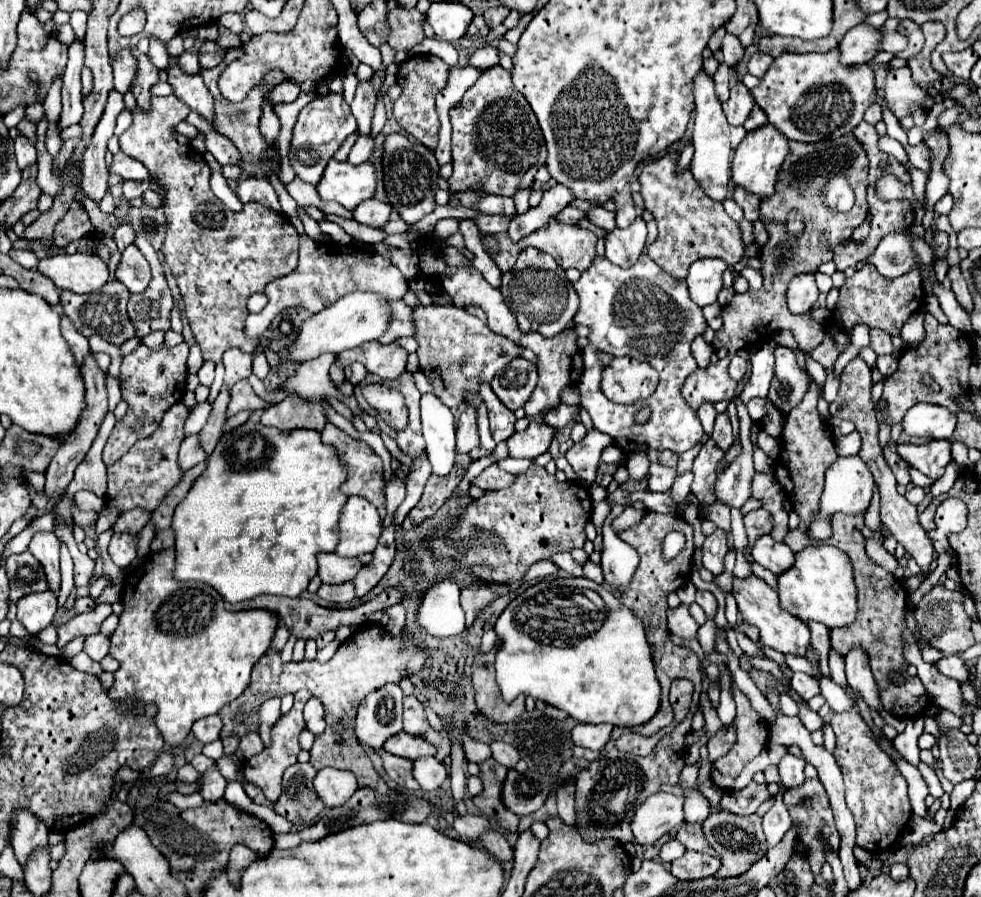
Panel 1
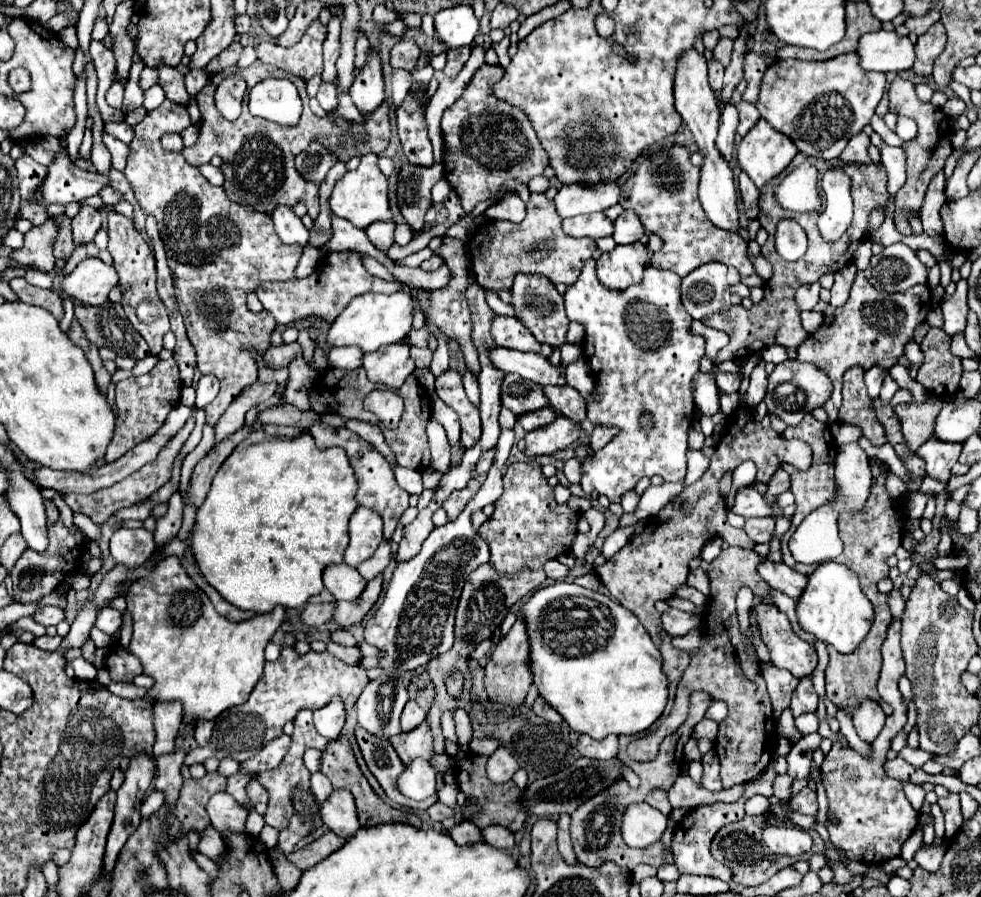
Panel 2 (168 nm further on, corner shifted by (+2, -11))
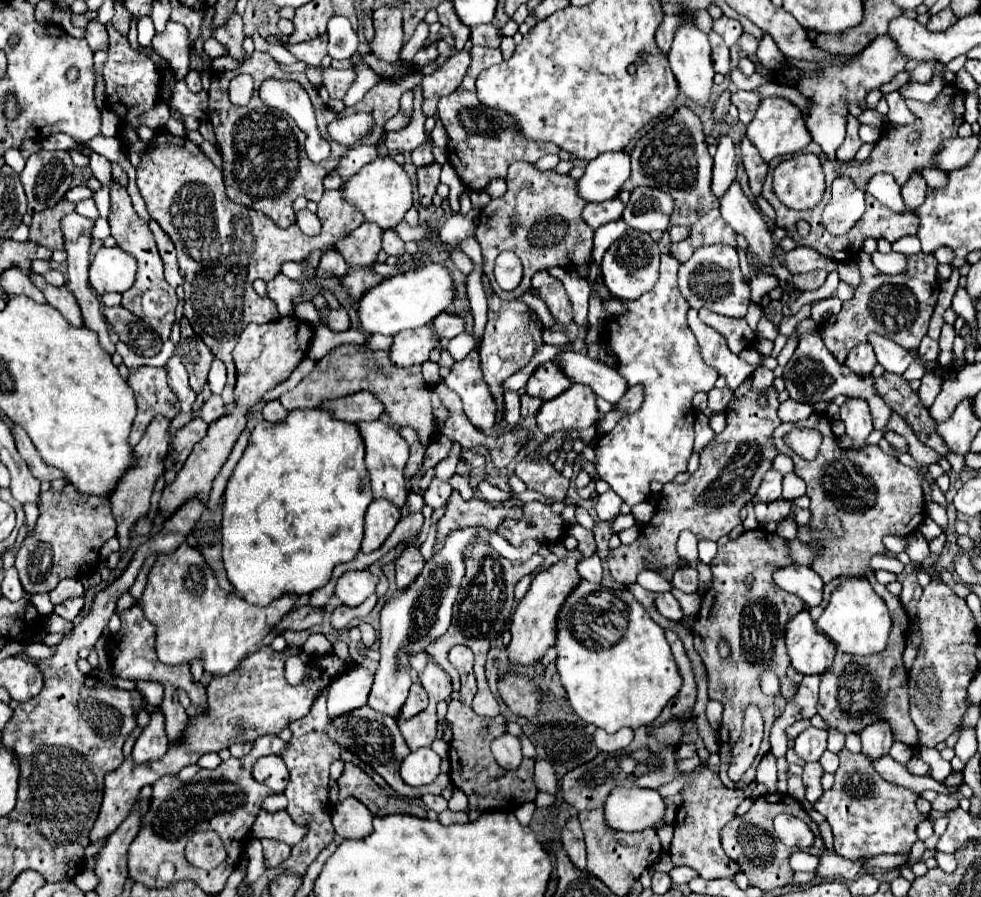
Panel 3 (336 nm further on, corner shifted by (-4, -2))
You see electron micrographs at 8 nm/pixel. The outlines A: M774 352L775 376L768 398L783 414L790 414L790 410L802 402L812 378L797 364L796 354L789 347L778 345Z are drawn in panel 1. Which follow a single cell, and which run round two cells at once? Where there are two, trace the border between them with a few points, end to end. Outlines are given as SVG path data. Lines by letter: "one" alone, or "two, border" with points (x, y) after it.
A: one

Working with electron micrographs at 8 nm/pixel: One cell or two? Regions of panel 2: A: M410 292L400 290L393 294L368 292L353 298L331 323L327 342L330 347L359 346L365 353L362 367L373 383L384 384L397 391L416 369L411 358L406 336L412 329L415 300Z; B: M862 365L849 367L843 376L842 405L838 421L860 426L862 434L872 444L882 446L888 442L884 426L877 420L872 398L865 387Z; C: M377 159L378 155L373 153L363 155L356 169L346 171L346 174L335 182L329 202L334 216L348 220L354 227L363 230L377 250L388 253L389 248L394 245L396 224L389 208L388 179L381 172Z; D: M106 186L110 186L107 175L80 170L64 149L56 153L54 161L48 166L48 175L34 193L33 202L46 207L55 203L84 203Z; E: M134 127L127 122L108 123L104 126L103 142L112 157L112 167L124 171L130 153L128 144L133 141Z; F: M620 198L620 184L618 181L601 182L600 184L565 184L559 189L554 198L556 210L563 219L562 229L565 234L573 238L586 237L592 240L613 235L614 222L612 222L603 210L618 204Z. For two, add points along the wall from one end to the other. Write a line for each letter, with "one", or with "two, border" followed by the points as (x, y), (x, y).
A: two, border (404, 340), (394, 341), (365, 353)
B: one
C: two, border (392, 221), (375, 221), (364, 231)
D: one
E: two, border (103, 130), (115, 137), (127, 145)
F: two, border (602, 212), (594, 211), (563, 219)

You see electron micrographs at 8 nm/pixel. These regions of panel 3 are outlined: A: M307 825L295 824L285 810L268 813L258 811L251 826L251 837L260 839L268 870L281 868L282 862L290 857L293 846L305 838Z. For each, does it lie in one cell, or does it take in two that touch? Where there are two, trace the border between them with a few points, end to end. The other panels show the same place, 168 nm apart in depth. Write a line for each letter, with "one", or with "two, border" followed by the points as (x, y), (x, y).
A: two, border (260, 839), (263, 837), (275, 838), (286, 842), (291, 847)

